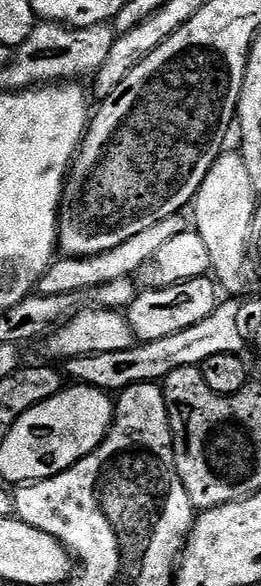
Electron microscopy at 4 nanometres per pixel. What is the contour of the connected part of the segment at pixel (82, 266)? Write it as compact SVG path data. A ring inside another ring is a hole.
M183 214L171 215L158 225L150 225L150 229L145 229L143 233L137 233L135 237L130 237L130 241L122 241L122 245L114 245L114 249L106 249L106 253L97 255L82 255L79 257L57 258L46 269L46 273L41 277L38 284L38 291L41 295L70 295L73 293L83 293L89 287L97 287L110 281L118 281L118 277L132 277L139 272L139 269L150 257L154 257L154 252L160 246L170 241L170 237L178 237L178 233L189 230L190 223L184 220Z

